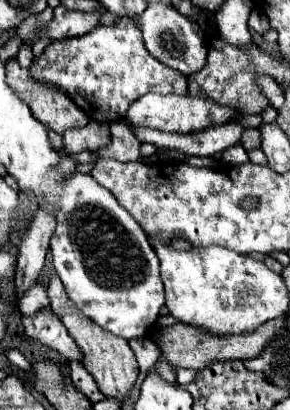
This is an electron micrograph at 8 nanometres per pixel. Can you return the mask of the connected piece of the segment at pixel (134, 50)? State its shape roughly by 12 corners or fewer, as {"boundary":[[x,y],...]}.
{"boundary":[[130,16],[54,40],[38,82],[90,120],[120,120],[146,92],[188,94]]}

